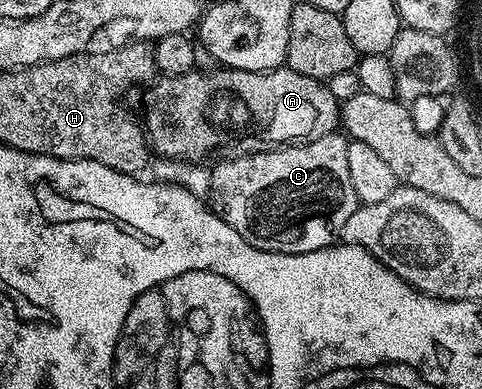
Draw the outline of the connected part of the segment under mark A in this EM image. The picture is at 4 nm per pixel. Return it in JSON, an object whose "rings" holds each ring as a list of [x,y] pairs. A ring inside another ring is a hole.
{"rings":[[[287,65],[273,71],[216,70],[194,69],[182,75],[161,77],[148,88],[149,104],[145,107],[143,126],[148,142],[158,156],[174,161],[190,159],[187,160],[190,164],[197,165],[205,161],[201,159],[232,152],[232,147],[243,142],[245,135],[249,139],[258,139],[261,145],[296,145],[332,135],[338,130],[341,107],[320,79],[303,77],[303,73],[295,73]]]}

